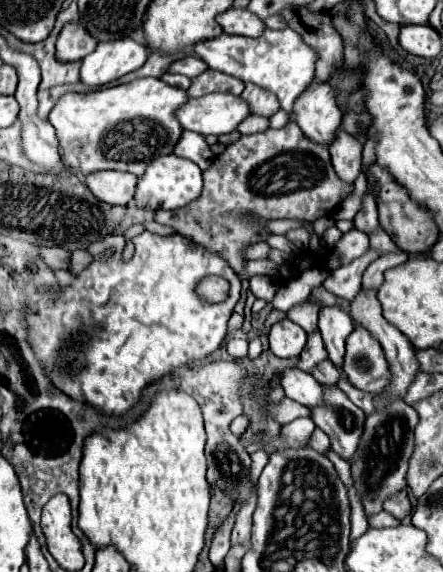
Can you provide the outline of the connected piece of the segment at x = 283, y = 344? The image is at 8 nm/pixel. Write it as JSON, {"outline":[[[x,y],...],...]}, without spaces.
{"outline":[[[288,318],[276,322],[268,338],[270,338],[270,350],[278,358],[296,358],[300,356],[306,344],[306,332]]]}

